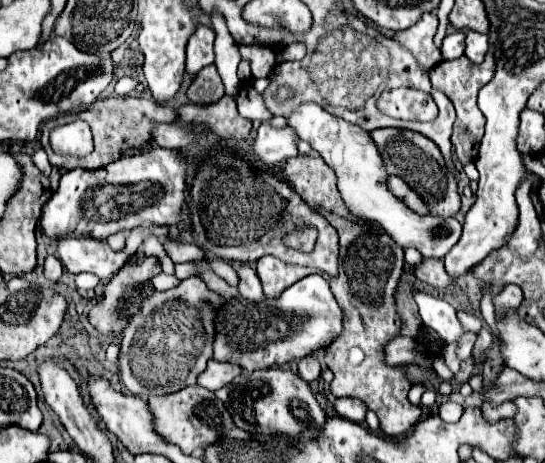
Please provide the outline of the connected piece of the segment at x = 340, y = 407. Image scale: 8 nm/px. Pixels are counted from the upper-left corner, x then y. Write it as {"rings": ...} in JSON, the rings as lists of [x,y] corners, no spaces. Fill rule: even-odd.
{"rings":[[[342,397],[336,399],[334,409],[340,417],[350,419],[354,423],[364,423],[364,415],[366,415],[366,405],[360,399],[352,399],[352,397]]]}

